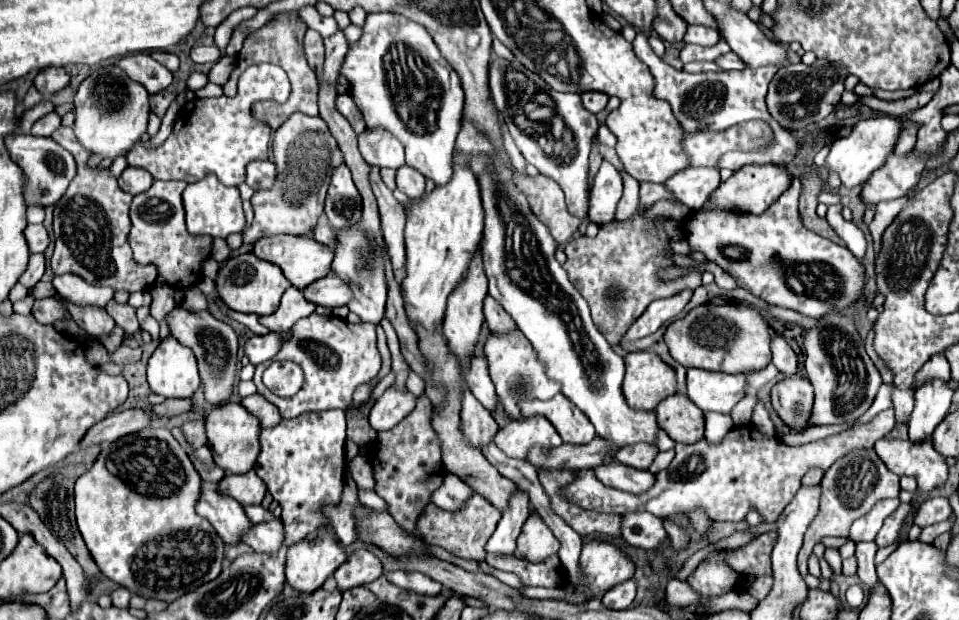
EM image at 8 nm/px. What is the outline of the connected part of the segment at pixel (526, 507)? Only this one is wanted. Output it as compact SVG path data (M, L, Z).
M516 485L514 493L508 499L508 507L500 511L502 517L498 521L496 531L486 543L488 553L514 553L516 537L520 535L520 529L530 515L530 507L532 505L530 505L528 493Z

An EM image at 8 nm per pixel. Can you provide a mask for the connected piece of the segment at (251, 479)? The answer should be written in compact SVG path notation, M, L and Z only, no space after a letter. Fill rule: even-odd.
M250 469L242 475L226 475L218 483L218 491L222 495L234 497L240 505L260 505L266 495L266 485L254 473L254 469Z

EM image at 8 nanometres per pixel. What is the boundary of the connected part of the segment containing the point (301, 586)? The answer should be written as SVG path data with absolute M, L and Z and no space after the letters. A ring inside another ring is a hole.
M318 529L314 533L310 533L304 541L298 541L288 547L286 579L294 589L298 589L302 593L312 593L312 591L320 589L322 583L328 579L328 575L332 575L346 559L348 559L348 555L344 551L342 543L336 539L336 535L326 529Z

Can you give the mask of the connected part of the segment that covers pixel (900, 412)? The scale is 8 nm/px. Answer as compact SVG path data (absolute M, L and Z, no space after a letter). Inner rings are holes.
M894 389L892 401L894 401L896 423L898 423L898 425L908 423L910 413L912 413L912 409L914 409L914 391L900 391L900 389Z

